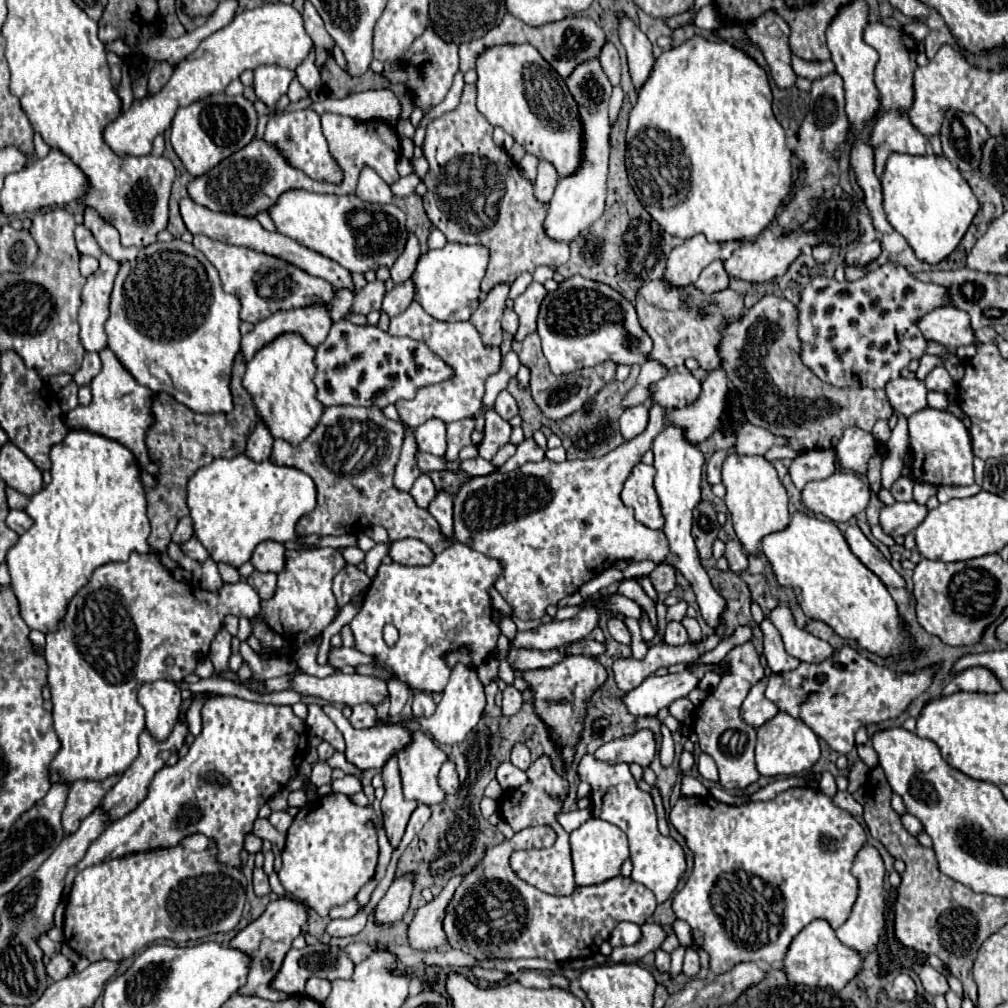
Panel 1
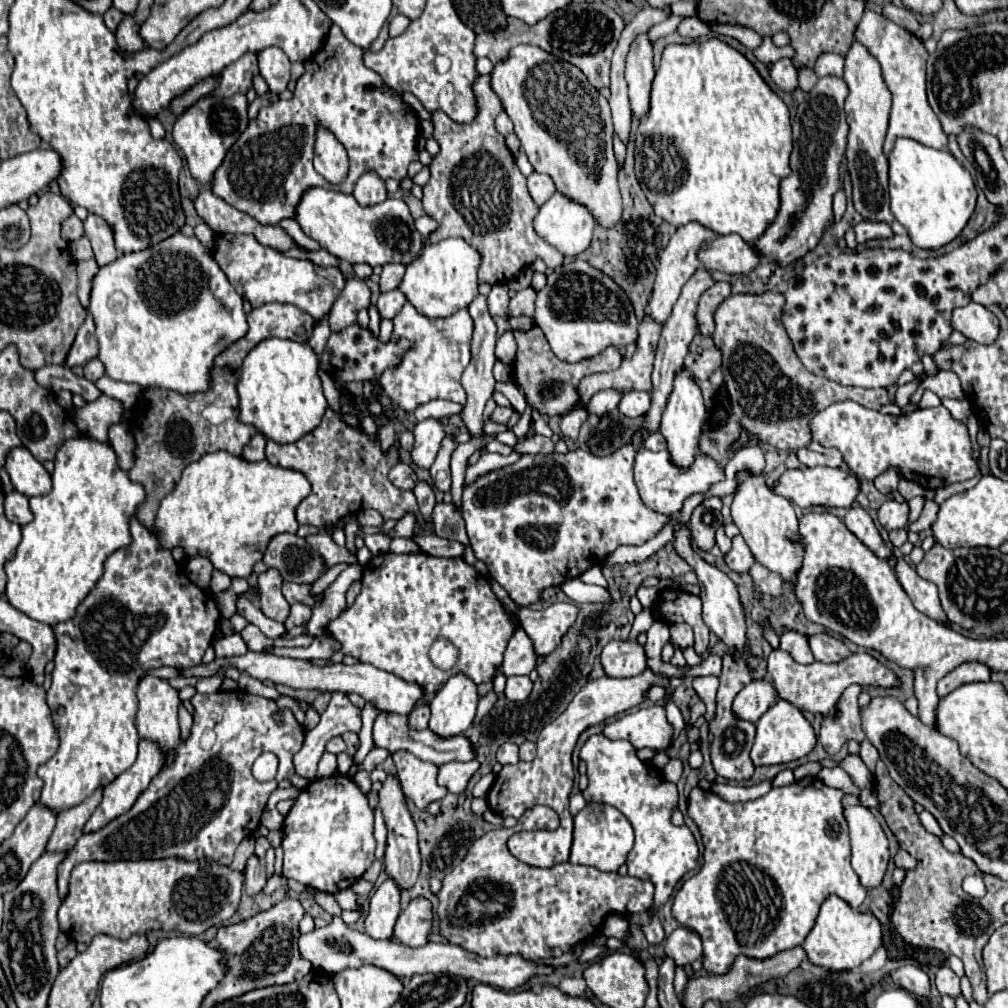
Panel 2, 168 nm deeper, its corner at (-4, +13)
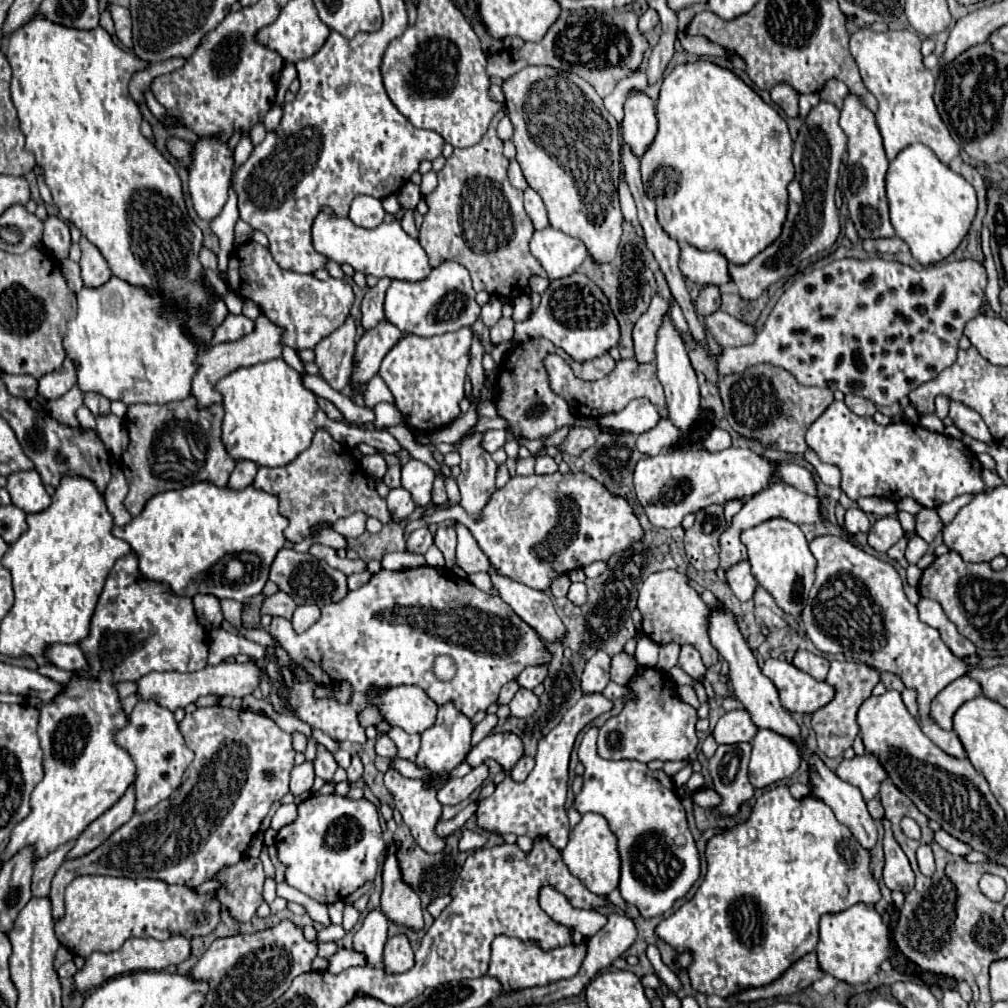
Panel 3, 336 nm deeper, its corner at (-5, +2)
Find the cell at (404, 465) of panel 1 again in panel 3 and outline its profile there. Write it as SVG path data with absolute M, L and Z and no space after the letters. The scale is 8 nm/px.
M401 487L389 491L387 507L389 507L389 513L391 513L391 521L395 521L395 523L401 523L403 519L407 519L415 511L413 499Z

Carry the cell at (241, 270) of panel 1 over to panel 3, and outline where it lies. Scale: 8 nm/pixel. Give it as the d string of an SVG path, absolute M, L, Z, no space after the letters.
M253 241L235 247L229 259L227 283L233 293L257 303L269 321L283 329L283 343L291 349L313 349L323 337L331 335L345 323L355 299L347 281L333 277L319 281L313 275L285 271L275 263L269 249Z

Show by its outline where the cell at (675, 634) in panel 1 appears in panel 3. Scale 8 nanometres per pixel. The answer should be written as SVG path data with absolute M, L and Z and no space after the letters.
M683 645L683 647L681 647L681 655L679 655L679 661L677 661L677 667L681 667L681 669L683 669L687 675L691 675L695 681L703 683L703 677L705 677L707 667L703 665L699 651L693 649L691 645Z

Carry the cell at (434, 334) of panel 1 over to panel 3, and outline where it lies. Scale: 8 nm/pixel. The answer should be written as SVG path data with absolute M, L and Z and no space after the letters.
M459 329L437 337L413 337L403 335L401 341L385 355L379 375L389 387L395 407L401 411L407 427L415 427L415 433L435 433L451 425L459 415L459 401L465 397L463 383L469 365L471 329Z

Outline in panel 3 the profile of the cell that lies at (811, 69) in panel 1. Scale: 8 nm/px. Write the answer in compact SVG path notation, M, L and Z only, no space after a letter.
M833 79L833 81L827 81L825 83L825 87L823 87L823 91L819 95L821 95L821 101L833 103L837 109L841 109L845 97L849 95L849 89L847 89L847 85L843 81Z

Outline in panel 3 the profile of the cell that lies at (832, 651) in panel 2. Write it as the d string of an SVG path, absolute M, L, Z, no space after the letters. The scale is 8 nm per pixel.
M831 661L827 683L835 687L835 697L833 697L833 701L829 701L827 705L823 705L821 709L817 709L811 715L811 727L817 733L819 749L827 757L841 757L843 751L853 745L853 739L859 733L857 719L855 719L857 709L871 695L873 687L879 681L881 681L881 671L875 667L869 667L863 663L853 663L853 661Z

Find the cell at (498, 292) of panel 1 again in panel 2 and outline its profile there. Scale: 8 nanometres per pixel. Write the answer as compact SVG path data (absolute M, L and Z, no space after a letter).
M476 296L474 302L468 306L468 312L474 320L474 338L472 338L472 360L468 364L468 368L462 374L462 386L468 394L468 402L464 404L464 412L462 412L462 420L466 424L466 428L470 430L470 436L482 436L482 410L486 406L486 400L492 396L494 392L494 376L492 376L492 366L496 362L494 356L494 348L496 348L496 340L498 340L498 332L496 332L496 324L488 312L488 302L486 296Z

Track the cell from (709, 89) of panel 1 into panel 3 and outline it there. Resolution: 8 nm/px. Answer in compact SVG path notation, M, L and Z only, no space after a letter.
M695 61L695 63L685 63L677 65L663 81L659 101L657 101L657 121L659 121L659 133L653 141L653 145L647 149L645 157L641 159L641 173L645 181L645 191L649 197L653 197L657 205L657 219L661 227L673 237L675 241L685 241L701 251L719 251L725 255L729 263L735 265L745 265L749 263L757 253L761 253L765 247L769 247L781 233L781 227L785 223L787 215L787 185L795 177L795 167L791 163L791 153L793 153L793 141L789 137L787 123L779 117L779 113L769 107L751 87L747 87L737 75L731 71L713 65L711 61Z

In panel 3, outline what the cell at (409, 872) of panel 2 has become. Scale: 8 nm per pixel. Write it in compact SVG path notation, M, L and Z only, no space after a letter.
M389 847L389 855L383 865L383 893L381 911L387 919L399 927L421 931L425 927L423 909L417 893L401 881L401 869L395 859L395 847Z

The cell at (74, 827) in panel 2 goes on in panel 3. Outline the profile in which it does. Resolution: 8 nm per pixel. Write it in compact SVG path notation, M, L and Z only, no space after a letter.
M73 841L57 847L45 859L41 859L33 865L33 881L31 881L31 895L33 897L47 897L49 895L53 875L59 869L59 865L63 863L65 855L71 851L71 847L73 847Z

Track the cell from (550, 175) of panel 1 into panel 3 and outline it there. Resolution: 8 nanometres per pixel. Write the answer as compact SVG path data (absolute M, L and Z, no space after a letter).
M525 189L525 211L527 211L529 219L533 221L535 229L545 229L549 225L545 205L543 205L539 193L533 189Z

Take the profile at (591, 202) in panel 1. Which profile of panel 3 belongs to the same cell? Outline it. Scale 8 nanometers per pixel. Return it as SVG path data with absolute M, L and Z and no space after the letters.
M553 227L535 231L531 239L531 253L547 271L547 277L561 279L577 271L577 267L587 259L587 249L575 237L569 237Z

